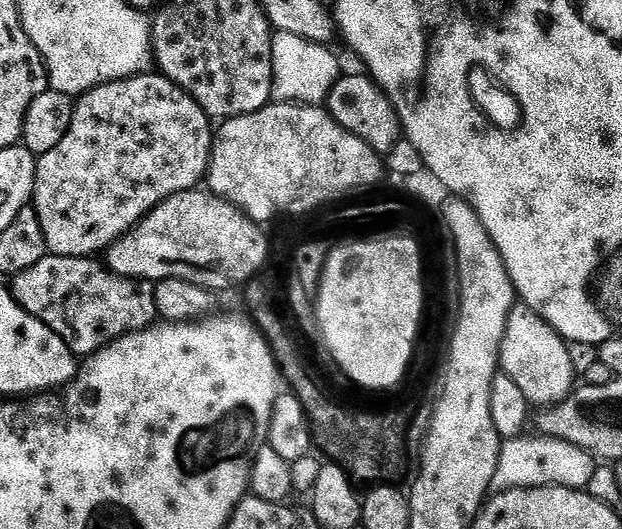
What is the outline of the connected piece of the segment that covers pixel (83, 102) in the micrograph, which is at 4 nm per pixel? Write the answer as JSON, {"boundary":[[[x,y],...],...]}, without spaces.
{"boundary":[[[153,71],[142,73],[136,77],[125,77],[122,81],[109,81],[106,85],[97,85],[94,89],[80,94],[73,110],[70,129],[51,151],[36,158],[37,177],[34,180],[31,205],[37,210],[39,223],[43,223],[46,250],[55,257],[93,257],[99,255],[97,254],[99,252],[102,254],[120,237],[124,237],[129,230],[137,226],[155,206],[163,204],[171,195],[198,188],[204,177],[206,180],[213,159],[215,129],[209,125],[212,125],[210,117],[203,111],[203,107],[199,107],[199,103],[188,91],[180,89],[175,82],[168,81],[166,77]]]}

